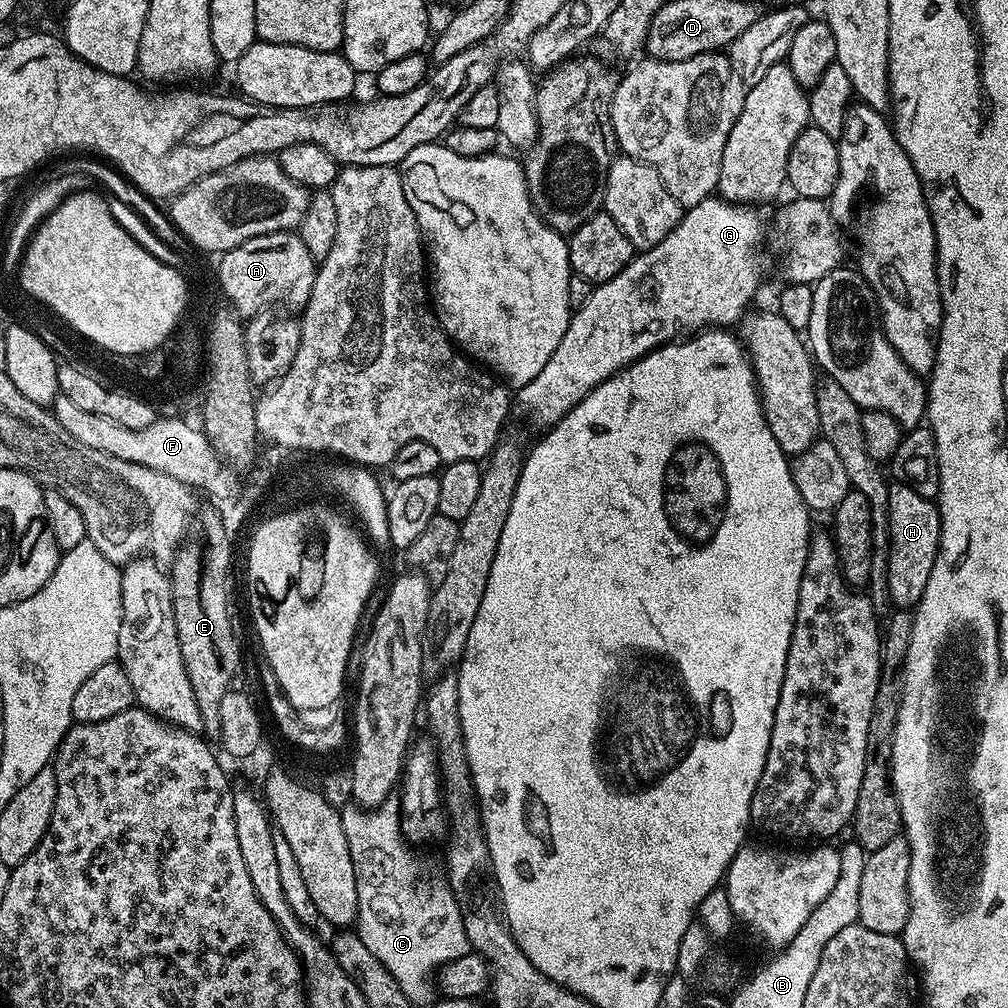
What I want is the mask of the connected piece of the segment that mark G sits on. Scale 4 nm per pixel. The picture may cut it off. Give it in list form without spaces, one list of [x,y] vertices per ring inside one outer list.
[[[709,198],[698,202],[694,207],[687,209],[681,215],[678,226],[674,226],[674,230],[670,230],[670,234],[666,234],[666,238],[662,238],[662,242],[658,242],[652,248],[645,248],[637,251],[631,257],[632,261],[625,263],[619,270],[613,271],[609,280],[604,280],[601,284],[597,283],[592,289],[590,298],[586,298],[586,302],[582,302],[580,308],[575,309],[569,318],[569,325],[566,326],[566,332],[562,336],[562,340],[558,342],[557,349],[550,356],[542,370],[538,371],[538,376],[530,383],[522,385],[515,393],[514,404],[524,411],[524,416],[528,420],[533,420],[540,427],[540,430],[547,429],[549,426],[556,424],[570,410],[574,410],[574,406],[578,406],[578,402],[582,402],[582,398],[586,398],[586,394],[593,392],[598,385],[606,382],[614,374],[618,374],[626,366],[635,364],[637,360],[644,357],[647,352],[653,352],[655,348],[661,348],[663,344],[675,341],[678,334],[695,334],[701,330],[707,329],[709,326],[732,326],[737,323],[749,311],[752,299],[756,296],[756,291],[760,288],[760,247],[764,244],[764,220],[759,216],[755,207],[747,204],[732,204],[729,200],[723,198]]]

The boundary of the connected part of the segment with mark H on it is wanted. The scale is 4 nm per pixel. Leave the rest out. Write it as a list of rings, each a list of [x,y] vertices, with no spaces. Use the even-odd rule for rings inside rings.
[[[899,482],[888,485],[888,598],[897,609],[912,610],[926,590],[934,558],[940,545],[940,509],[936,500],[927,500]]]

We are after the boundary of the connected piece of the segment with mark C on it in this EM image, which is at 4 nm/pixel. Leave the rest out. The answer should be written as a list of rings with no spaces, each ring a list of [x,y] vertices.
[[[389,798],[371,810],[351,807],[340,812],[340,821],[342,830],[346,830],[346,842],[350,846],[350,858],[354,862],[354,878],[358,890],[355,927],[358,935],[366,950],[370,950],[370,954],[374,954],[374,958],[378,958],[378,962],[382,962],[382,966],[386,966],[386,970],[394,974],[398,986],[402,986],[406,998],[413,1006],[431,1005],[438,996],[434,973],[451,960],[462,958],[470,952],[464,912],[456,905],[457,893],[443,879],[431,880],[424,876],[423,866],[416,861],[416,856],[412,853],[415,851],[404,839],[404,832],[400,829],[400,806],[395,799]]]

